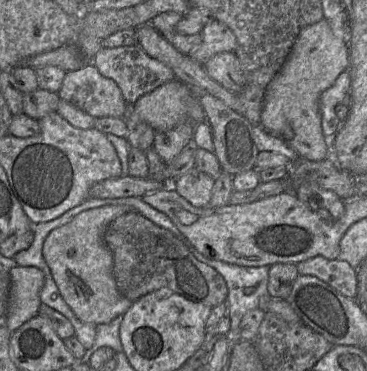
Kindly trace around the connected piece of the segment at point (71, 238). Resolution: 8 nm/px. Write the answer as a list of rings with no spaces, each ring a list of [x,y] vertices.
[[[107,205],[78,214],[69,223],[50,232],[43,244],[43,257],[65,302],[76,316],[93,325],[123,316],[133,304],[118,290],[113,274],[113,255],[103,235],[107,226],[130,212],[124,205]]]

